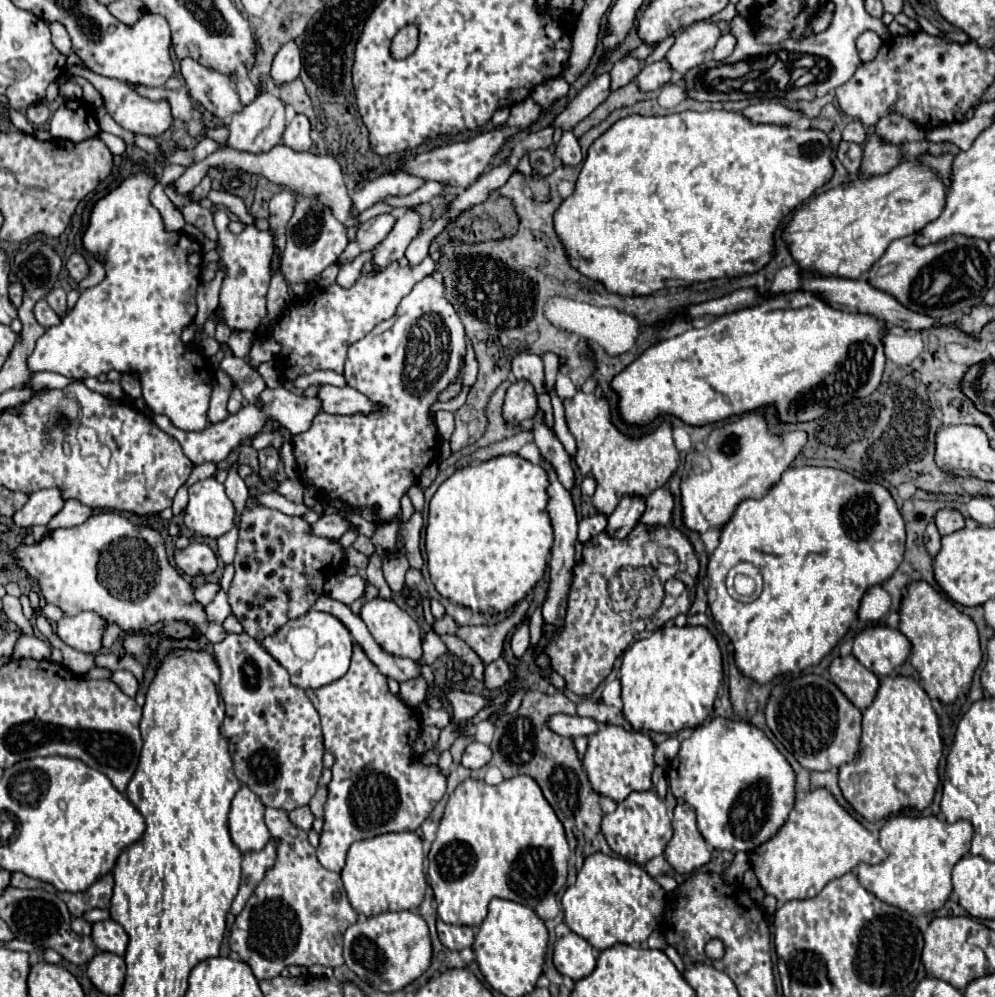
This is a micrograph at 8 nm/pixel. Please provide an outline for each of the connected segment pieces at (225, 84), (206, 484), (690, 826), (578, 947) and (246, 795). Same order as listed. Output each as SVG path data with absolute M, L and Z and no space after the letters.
M180 59L180 73L192 99L204 109L212 111L218 119L234 115L242 109L238 93L228 75L220 75L220 71L212 71L194 59Z
M214 477L194 483L184 509L184 525L202 537L220 537L232 529L234 505L224 493L224 485Z
M680 799L678 805L674 807L672 827L674 827L674 837L664 851L666 861L678 873L686 873L686 875L704 867L710 861L710 851L696 827L694 807Z
M568 933L556 941L554 965L562 975L578 981L596 969L596 949L580 935Z
M246 785L234 795L228 819L232 841L242 853L260 851L270 841L270 831L264 823L264 805Z

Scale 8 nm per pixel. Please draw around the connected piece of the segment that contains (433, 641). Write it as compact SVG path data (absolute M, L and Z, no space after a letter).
M430 631L426 637L424 637L424 641L422 641L422 649L424 649L424 657L422 657L422 661L424 663L434 663L440 655L444 655L444 653L448 653L448 647L444 645L444 641L434 633L434 631Z

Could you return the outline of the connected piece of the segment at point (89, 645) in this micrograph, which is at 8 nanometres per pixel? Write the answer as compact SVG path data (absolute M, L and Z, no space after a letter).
M84 611L74 617L64 617L58 621L58 637L76 651L98 653L102 649L102 635L106 631L104 619L94 611Z

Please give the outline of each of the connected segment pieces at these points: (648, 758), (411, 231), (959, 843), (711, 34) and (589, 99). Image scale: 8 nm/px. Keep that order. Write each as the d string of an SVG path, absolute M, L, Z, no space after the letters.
M600 725L600 731L588 739L588 751L582 757L582 765L596 793L620 803L632 791L652 789L650 777L654 771L654 743L644 733L626 731L616 725Z
M406 209L404 213L398 215L396 227L392 227L386 239L378 243L376 249L372 251L372 263L376 271L382 271L384 267L388 267L388 263L400 261L404 257L406 247L418 233L418 225L420 225L420 217L412 209Z
M896 815L890 817L884 827L880 829L880 845L886 851L886 861L880 865L858 865L858 881L866 891L876 895L880 901L900 907L908 911L914 917L928 915L938 911L948 895L952 893L952 867L970 851L970 841L972 841L974 829L970 821L958 821L958 823L948 823L938 816L916 816Z
M698 21L686 27L674 41L674 45L666 53L666 61L676 73L686 73L692 67L698 67L712 53L716 41L720 37L720 29L714 23Z
M610 73L594 77L568 105L566 109L550 123L554 129L570 131L578 121L588 117L606 97L610 95Z

